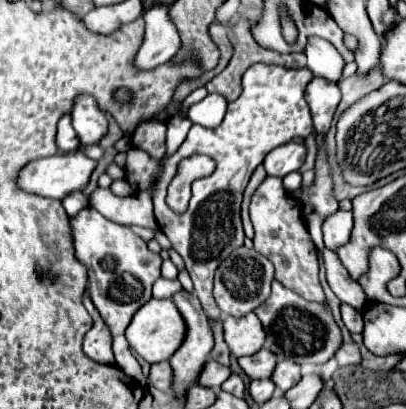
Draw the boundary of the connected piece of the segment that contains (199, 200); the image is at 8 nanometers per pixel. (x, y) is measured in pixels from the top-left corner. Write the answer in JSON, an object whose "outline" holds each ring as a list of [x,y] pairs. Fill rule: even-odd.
{"outline":[[[255,63],[243,75],[243,93],[229,103],[225,119],[219,127],[207,129],[193,125],[187,139],[181,147],[167,159],[153,159],[143,149],[131,147],[127,151],[127,181],[135,191],[151,191],[153,213],[159,223],[159,229],[169,237],[173,249],[183,257],[185,267],[193,279],[195,295],[199,297],[205,313],[211,319],[221,315],[213,299],[213,273],[217,265],[237,247],[243,245],[243,227],[241,227],[241,197],[249,183],[251,173],[263,163],[265,155],[285,145],[293,139],[305,139],[315,133],[309,107],[305,103],[305,87],[313,79],[313,73],[307,67],[287,69],[279,65]],[[205,153],[217,161],[213,175],[195,179],[191,183],[191,201],[185,213],[175,213],[165,203],[167,185],[175,175],[177,163],[185,157]]]}

